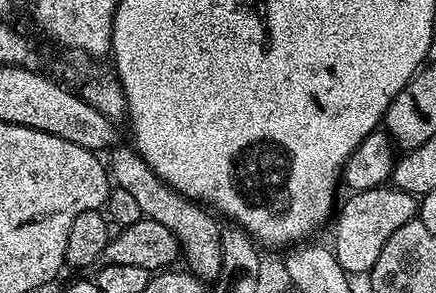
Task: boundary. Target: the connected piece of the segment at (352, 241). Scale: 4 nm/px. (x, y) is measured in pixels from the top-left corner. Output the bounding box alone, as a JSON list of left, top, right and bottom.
[334,186,420,274]

